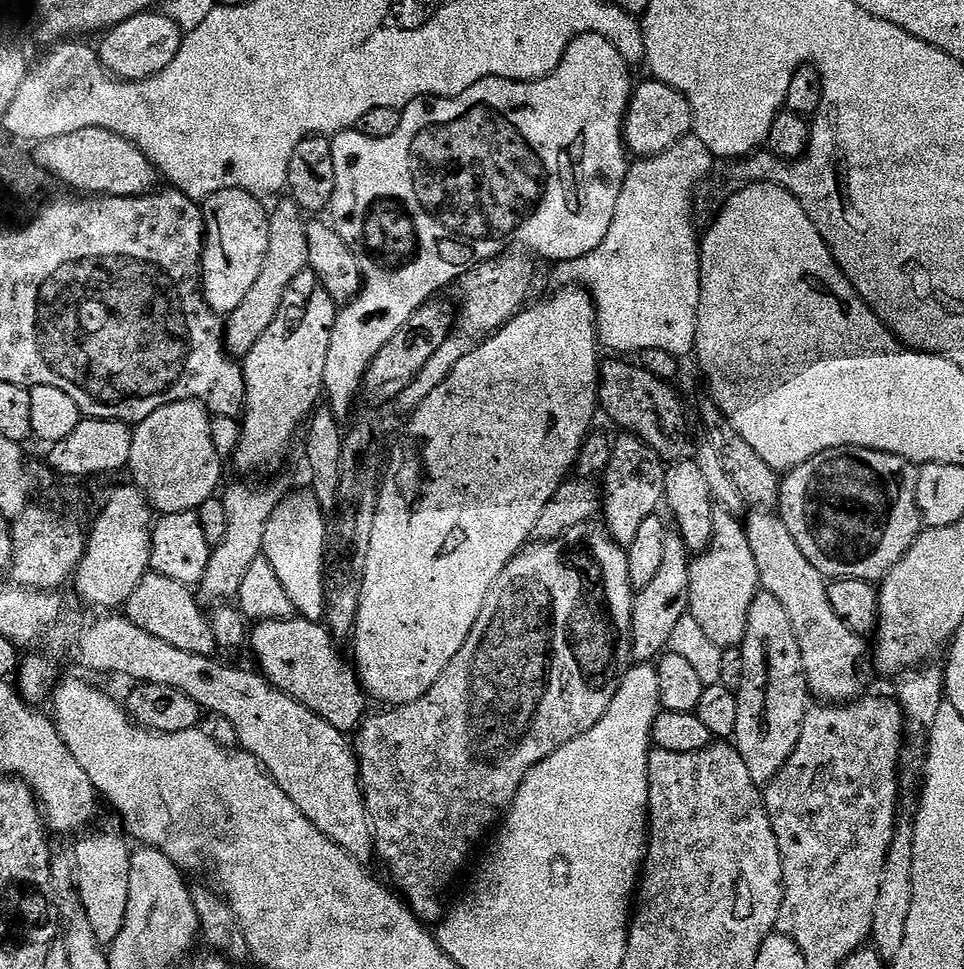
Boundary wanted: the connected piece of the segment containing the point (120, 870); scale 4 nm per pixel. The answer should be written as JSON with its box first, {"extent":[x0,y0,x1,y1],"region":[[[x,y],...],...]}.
{"extent":[76,829,132,946],"region":[[[114,829],[91,832],[77,839],[81,840],[76,844],[76,888],[80,891],[80,904],[84,907],[83,919],[90,922],[94,938],[102,946],[111,946],[118,934],[122,934],[126,902],[132,900],[132,858],[129,841],[123,835],[120,837]]]}

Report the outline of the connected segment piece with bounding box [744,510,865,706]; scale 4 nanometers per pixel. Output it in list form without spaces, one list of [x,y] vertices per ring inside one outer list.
[[[768,510],[753,513],[744,524],[744,533],[748,535],[750,550],[754,550],[754,562],[758,562],[760,587],[778,598],[790,618],[798,650],[802,650],[809,693],[832,706],[857,699],[861,695],[860,659],[864,656],[865,641],[834,614],[828,597],[829,581],[798,550],[798,542],[794,542],[779,515]]]

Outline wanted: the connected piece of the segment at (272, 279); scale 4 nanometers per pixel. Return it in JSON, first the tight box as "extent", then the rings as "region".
{"extent":[224,198,309,358],"region":[[[290,198],[284,201],[275,209],[271,209],[268,221],[270,222],[270,250],[266,250],[266,262],[262,266],[262,274],[258,274],[254,286],[242,298],[240,305],[227,313],[224,324],[224,347],[233,357],[243,358],[270,330],[270,322],[278,314],[282,306],[282,298],[290,290],[290,282],[298,278],[298,274],[309,271],[308,254],[309,247],[306,246],[306,220],[302,215],[300,207]]]}

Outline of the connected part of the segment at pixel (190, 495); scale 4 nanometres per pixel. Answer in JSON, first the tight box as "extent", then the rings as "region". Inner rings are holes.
{"extent":[128,400,222,513],"region":[[[197,400],[162,406],[135,425],[128,468],[136,479],[135,487],[147,496],[157,513],[196,512],[202,502],[213,499],[221,487],[220,464],[222,457],[212,441],[210,413]]]}

